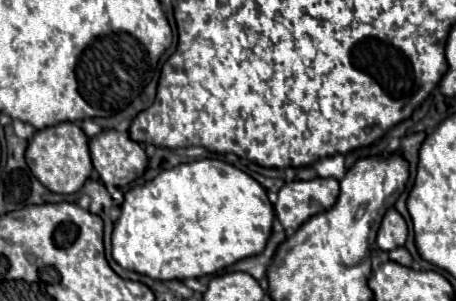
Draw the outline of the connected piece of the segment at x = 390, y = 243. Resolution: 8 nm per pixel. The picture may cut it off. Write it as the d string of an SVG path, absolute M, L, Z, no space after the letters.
M389 208L383 216L381 228L377 232L377 246L381 250L389 252L389 250L403 246L405 240L407 240L407 224L395 208Z

